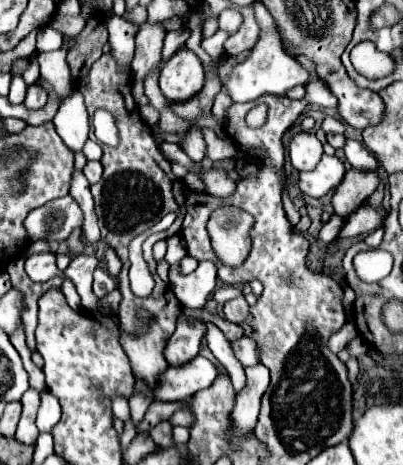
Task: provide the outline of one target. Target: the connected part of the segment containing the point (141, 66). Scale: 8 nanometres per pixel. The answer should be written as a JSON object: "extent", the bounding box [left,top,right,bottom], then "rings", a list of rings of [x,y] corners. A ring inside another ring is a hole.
{"extent":[131,24,165,80],"rings":[[[141,24],[137,34],[137,50],[131,62],[131,74],[137,80],[145,80],[151,72],[161,68],[161,48],[165,30],[161,24]]]}

